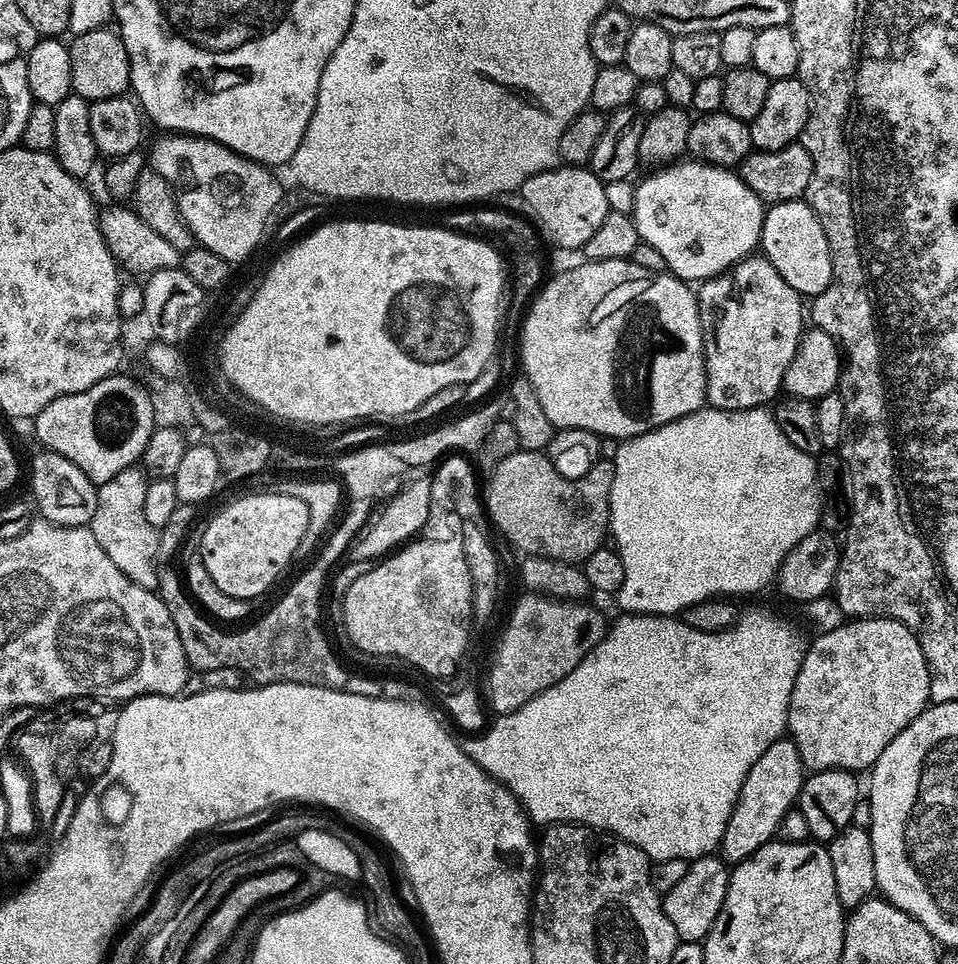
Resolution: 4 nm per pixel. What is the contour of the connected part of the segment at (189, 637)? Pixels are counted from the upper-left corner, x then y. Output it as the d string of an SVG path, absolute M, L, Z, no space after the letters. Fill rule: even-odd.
M316 559L311 561L308 569L289 586L288 593L261 620L253 619L251 621L253 624L249 628L242 629L241 632L223 632L222 629L215 628L215 626L220 626L213 623L197 607L191 595L186 591L186 584L181 573L174 565L161 563L158 567L158 578L160 579L158 595L170 610L174 626L182 638L182 646L188 663L195 671L205 672L219 668L236 668L243 672L249 681L260 686L265 684L305 684L319 688L343 689L345 687L350 675L349 669L346 670L340 665L339 658L332 653L332 648L328 645L323 630L320 629L320 591L324 588L326 573L321 570Z

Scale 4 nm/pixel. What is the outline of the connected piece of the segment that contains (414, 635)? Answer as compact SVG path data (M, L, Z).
M432 536L429 540L416 538L405 543L399 550L373 563L369 572L364 572L344 592L344 628L348 636L372 658L379 658L384 652L400 652L424 664L428 674L448 672L464 648L464 636L470 631L468 623L474 620L474 593L472 578L464 553L464 537Z

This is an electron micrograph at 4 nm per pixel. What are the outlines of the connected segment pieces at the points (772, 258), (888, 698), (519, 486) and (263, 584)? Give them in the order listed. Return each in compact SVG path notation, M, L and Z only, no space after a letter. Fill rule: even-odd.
M807 199L787 200L773 204L764 213L759 247L762 255L772 263L774 270L790 282L792 289L804 298L815 298L830 286L832 281L832 251L818 222L818 214Z
M856 618L844 623L848 624L840 624L809 643L790 694L786 732L796 743L805 769L812 772L843 768L845 772L859 773L860 768L871 769L882 750L930 704L928 663L918 638L905 624L883 618Z
M517 450L491 469L492 477L486 480L486 516L492 524L513 544L521 548L528 556L545 556L551 560L560 560L564 556L572 556L572 564L579 565L594 550L605 543L610 532L611 512L610 490L613 489L615 463L608 458L602 458L582 478L571 479L569 484L563 484L558 470L548 460L544 452L525 452ZM560 500L564 500L564 512L568 516L556 516L560 512Z
M275 490L260 492L257 496L244 496L241 500L232 500L213 520L206 523L206 532L202 535L200 550L210 578L223 590L239 600L255 601L280 575L288 563L293 563L298 544L302 542L308 525L308 507L302 498L288 497Z

